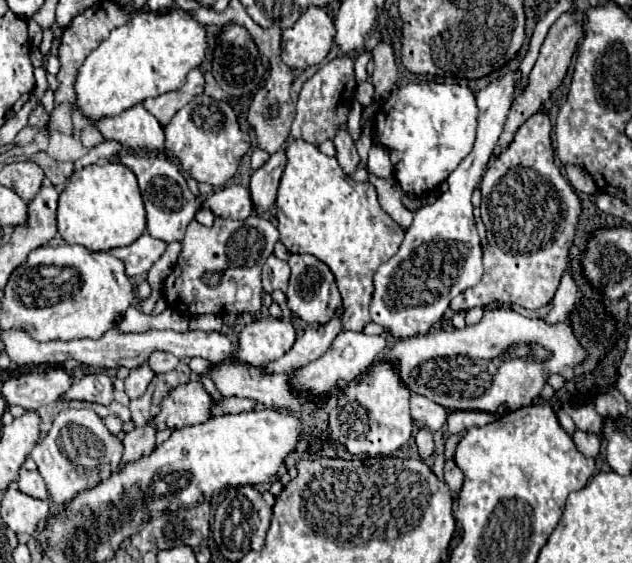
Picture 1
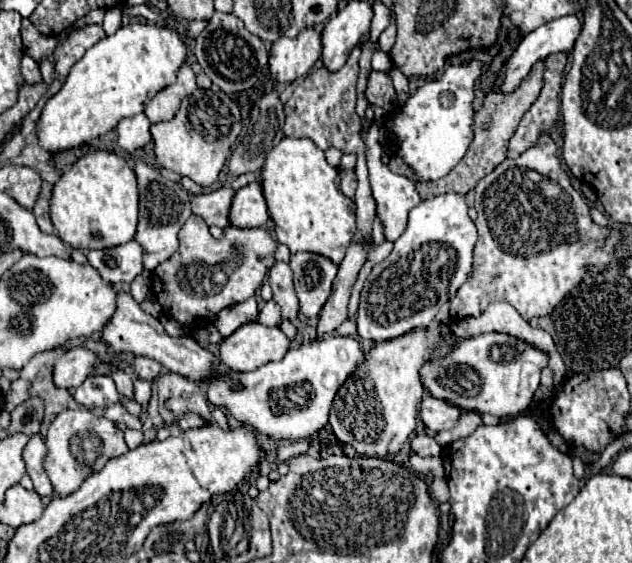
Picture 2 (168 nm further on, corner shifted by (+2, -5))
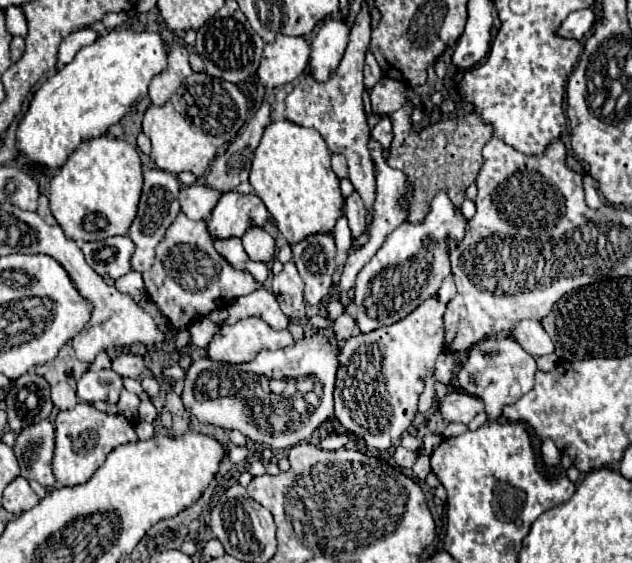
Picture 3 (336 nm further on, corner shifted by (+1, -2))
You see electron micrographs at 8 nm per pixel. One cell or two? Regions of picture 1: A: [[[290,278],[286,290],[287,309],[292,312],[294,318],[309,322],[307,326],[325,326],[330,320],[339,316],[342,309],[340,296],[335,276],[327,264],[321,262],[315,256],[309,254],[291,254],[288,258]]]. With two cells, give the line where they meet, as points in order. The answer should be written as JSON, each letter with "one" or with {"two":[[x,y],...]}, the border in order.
{"A":"one"}

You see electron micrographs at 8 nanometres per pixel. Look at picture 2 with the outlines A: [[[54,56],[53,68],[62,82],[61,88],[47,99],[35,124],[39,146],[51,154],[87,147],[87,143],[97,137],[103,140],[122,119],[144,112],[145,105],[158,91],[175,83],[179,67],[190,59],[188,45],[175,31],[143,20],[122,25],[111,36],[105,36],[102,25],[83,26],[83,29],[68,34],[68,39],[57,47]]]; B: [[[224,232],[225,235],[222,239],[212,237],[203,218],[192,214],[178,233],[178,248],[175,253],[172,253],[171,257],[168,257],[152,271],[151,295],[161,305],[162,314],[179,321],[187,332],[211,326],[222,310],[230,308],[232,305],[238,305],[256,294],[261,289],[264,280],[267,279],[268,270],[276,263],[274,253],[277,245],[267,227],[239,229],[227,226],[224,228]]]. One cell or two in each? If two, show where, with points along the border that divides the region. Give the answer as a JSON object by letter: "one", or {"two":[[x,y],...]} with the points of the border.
{"A":{"two":[[106,36],[95,42],[70,67],[64,82]]},"B":"one"}

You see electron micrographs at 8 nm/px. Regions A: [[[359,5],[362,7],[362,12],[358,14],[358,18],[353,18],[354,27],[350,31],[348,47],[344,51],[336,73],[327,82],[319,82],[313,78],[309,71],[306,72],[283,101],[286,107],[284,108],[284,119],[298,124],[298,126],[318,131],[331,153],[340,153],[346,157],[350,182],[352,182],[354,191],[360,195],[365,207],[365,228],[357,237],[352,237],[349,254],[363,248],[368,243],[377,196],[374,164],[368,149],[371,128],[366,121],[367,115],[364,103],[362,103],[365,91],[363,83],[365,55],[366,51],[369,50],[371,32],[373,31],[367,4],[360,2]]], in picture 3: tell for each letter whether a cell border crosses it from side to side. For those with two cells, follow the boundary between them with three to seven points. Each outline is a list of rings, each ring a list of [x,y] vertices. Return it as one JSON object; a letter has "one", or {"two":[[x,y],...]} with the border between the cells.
{"A":"one"}

